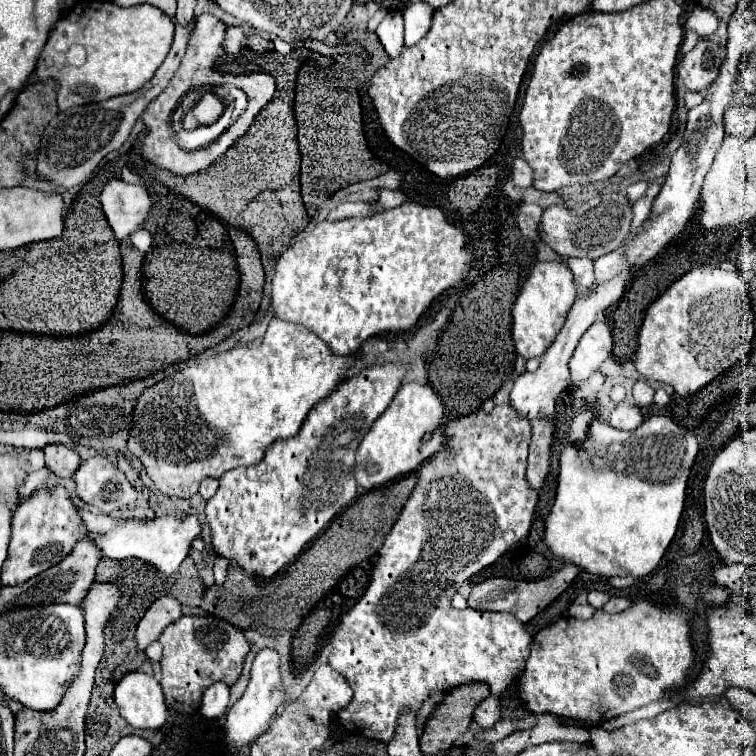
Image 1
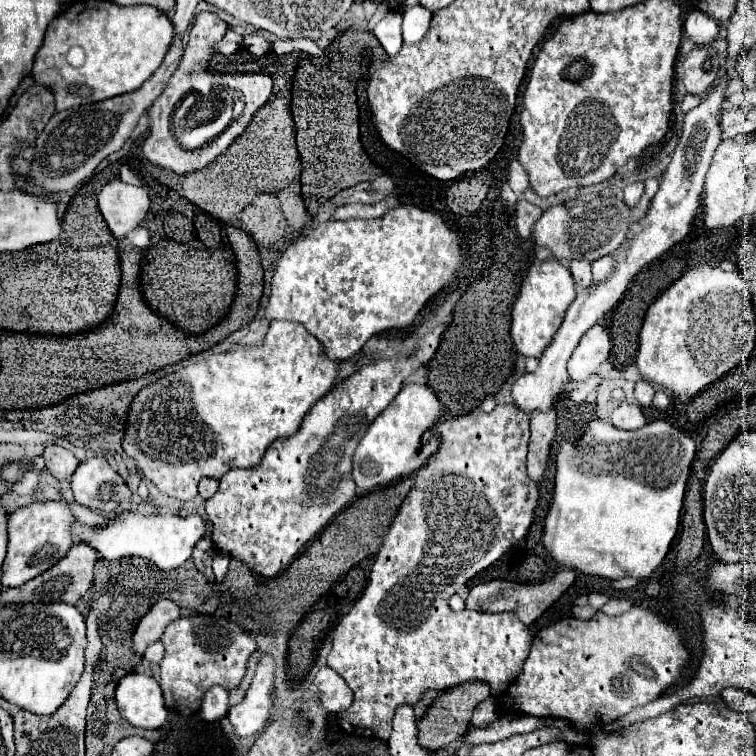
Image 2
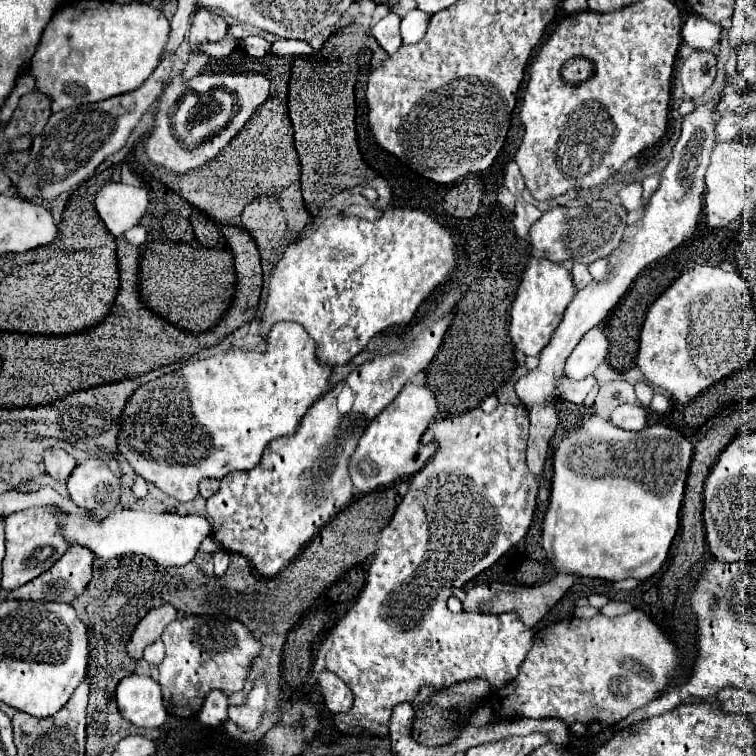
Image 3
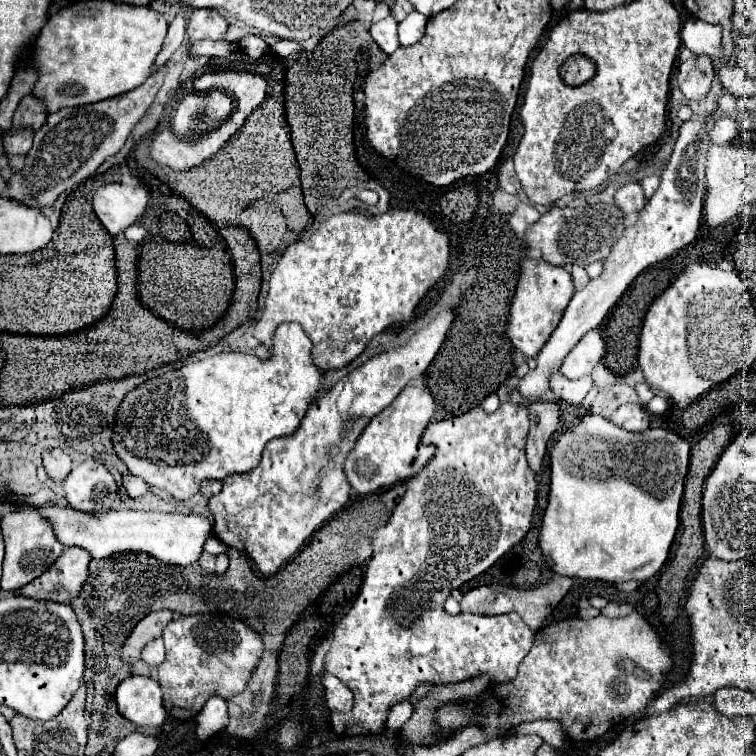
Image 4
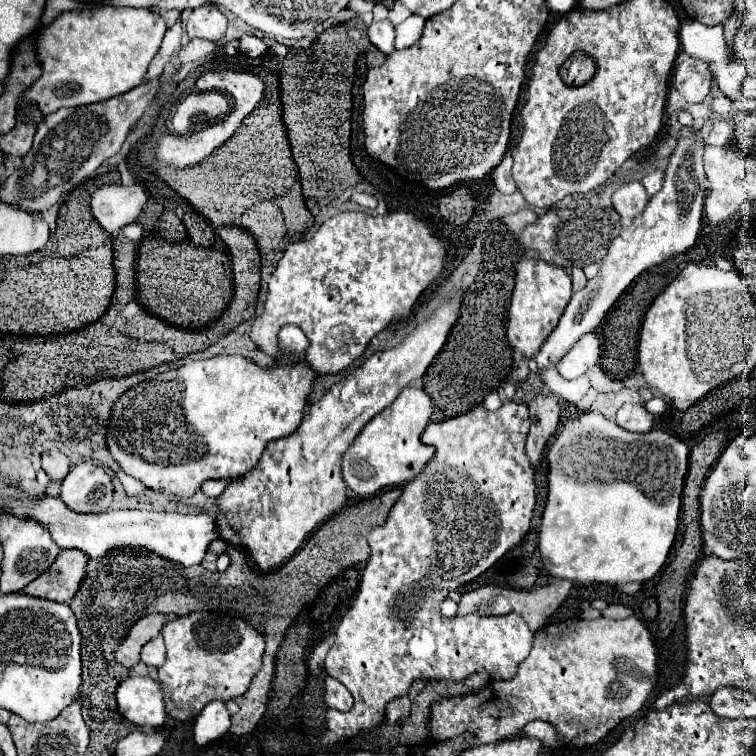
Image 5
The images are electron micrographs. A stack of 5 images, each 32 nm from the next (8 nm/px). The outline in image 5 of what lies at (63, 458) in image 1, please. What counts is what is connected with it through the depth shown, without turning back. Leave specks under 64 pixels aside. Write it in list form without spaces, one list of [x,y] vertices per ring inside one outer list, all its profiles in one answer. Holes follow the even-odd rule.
[[[58,448],[46,450],[42,454],[42,468],[46,470],[46,474],[52,480],[64,480],[70,472],[70,458],[64,452],[60,452]]]

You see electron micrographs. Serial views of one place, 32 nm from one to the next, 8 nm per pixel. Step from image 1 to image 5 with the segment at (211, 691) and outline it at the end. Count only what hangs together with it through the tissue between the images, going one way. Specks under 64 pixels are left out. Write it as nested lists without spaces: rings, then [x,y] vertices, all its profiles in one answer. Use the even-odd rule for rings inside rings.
[[[212,700],[196,716],[194,742],[198,746],[206,746],[206,744],[222,738],[228,732],[228,728],[230,728],[230,714],[226,710],[226,702]]]

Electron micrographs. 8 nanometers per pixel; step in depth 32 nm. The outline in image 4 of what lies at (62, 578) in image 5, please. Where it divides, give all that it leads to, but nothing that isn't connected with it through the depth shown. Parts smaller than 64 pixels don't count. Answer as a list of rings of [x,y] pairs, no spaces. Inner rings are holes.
[[[72,546],[72,548],[66,548],[66,552],[60,556],[60,560],[56,560],[56,564],[52,564],[52,568],[48,568],[48,572],[44,572],[42,576],[38,576],[36,580],[32,580],[30,584],[26,584],[24,588],[16,590],[14,594],[16,596],[26,596],[26,598],[34,598],[34,600],[52,600],[52,602],[70,602],[72,598],[76,598],[80,592],[82,592],[82,586],[86,584],[88,576],[90,576],[90,570],[88,570],[88,564],[90,564],[92,556],[84,550],[84,548],[78,548],[78,546]]]

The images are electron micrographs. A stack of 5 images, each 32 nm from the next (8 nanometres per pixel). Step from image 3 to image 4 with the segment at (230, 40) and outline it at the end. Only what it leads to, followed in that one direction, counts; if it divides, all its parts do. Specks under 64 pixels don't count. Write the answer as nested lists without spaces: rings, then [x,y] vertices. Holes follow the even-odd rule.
[[[228,40],[220,42],[192,42],[190,56],[228,56],[232,50],[232,44]]]

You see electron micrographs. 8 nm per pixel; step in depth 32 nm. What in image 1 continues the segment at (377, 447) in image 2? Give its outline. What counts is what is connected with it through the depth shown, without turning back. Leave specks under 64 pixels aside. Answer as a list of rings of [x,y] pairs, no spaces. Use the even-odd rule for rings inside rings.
[[[402,384],[386,412],[374,422],[374,426],[358,446],[354,472],[358,484],[366,490],[372,490],[400,474],[414,472],[424,460],[438,454],[444,448],[444,418],[444,404],[428,384]],[[426,432],[430,434],[430,440],[422,442]]]

